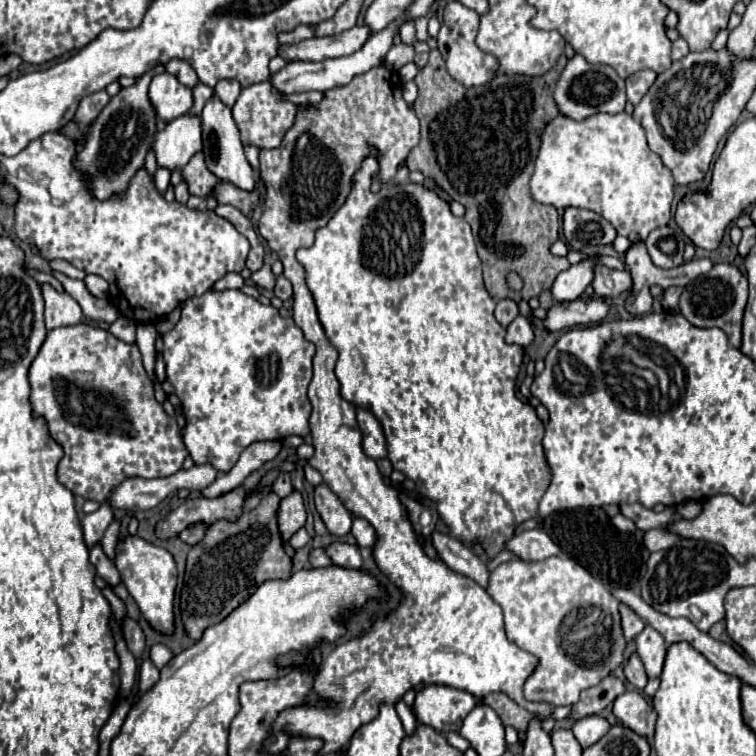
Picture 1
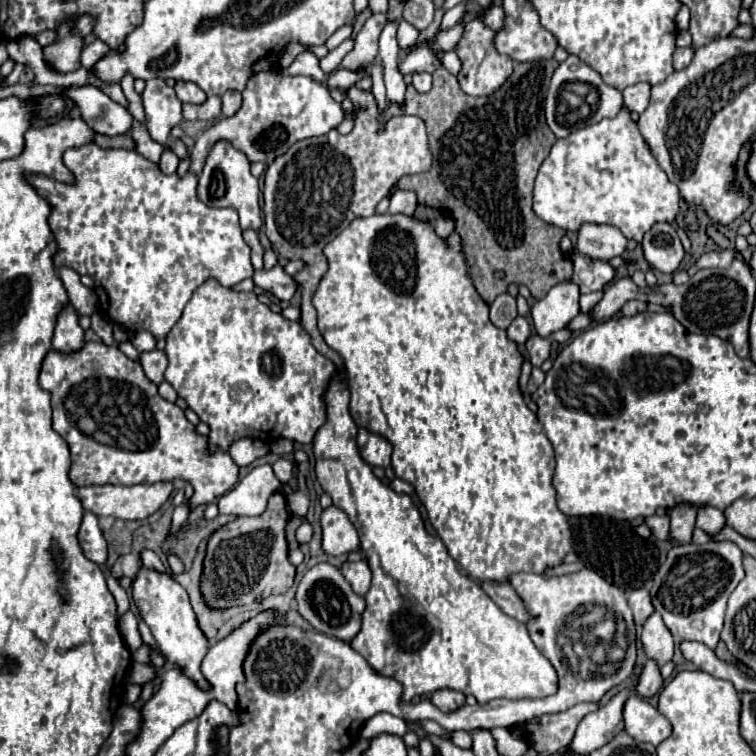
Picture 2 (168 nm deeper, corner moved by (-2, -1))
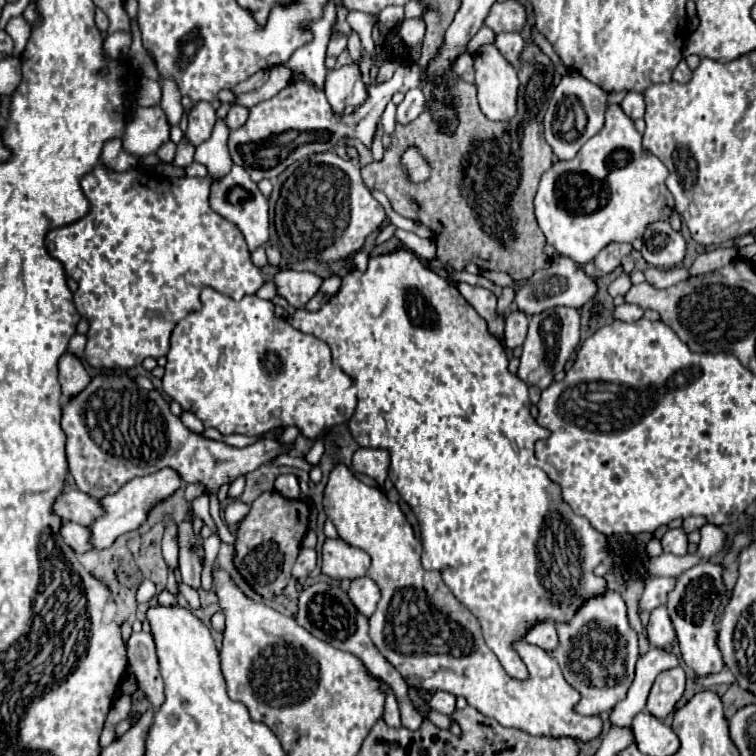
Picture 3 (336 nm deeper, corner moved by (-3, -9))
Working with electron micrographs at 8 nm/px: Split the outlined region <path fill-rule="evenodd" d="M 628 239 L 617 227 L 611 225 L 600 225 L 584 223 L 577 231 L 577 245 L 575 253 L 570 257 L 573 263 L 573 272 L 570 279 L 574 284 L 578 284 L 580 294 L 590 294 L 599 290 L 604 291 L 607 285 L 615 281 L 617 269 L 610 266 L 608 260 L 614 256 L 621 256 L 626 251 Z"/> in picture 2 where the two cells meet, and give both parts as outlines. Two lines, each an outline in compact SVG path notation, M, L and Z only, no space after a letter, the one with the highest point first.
M584 223L577 231L575 252L589 258L606 260L621 256L626 251L628 239L617 227Z
M578 252L573 253L570 260L573 263L570 279L578 284L581 295L604 291L607 285L615 281L617 269L606 260L589 258Z

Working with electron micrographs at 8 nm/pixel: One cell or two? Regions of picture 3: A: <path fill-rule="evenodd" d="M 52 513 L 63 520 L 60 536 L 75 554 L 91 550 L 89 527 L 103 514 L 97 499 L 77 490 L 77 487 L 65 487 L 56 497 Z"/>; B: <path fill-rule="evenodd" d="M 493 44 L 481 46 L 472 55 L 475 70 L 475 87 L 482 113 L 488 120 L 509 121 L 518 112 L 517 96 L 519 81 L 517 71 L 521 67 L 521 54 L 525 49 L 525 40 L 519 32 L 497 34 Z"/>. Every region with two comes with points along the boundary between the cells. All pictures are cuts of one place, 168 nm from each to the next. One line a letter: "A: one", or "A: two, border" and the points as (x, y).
A: two, border (63, 521), (73, 521), (88, 527)
B: two, border (493, 44), (503, 57), (516, 71)

